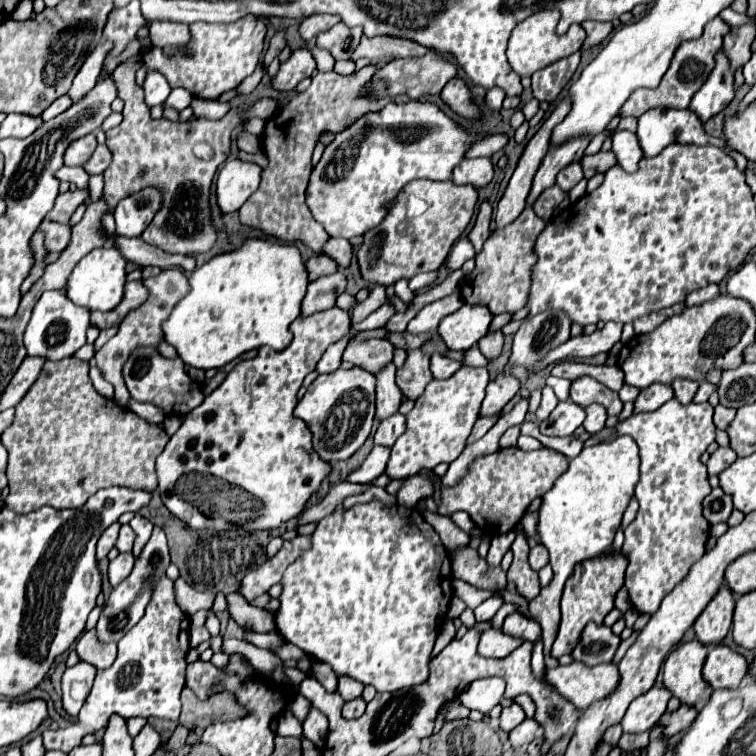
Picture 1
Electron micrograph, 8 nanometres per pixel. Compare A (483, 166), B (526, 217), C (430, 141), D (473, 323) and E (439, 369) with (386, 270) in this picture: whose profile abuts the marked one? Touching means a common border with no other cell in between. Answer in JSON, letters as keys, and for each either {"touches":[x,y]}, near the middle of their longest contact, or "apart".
{"A":{"touches":[463,184]},"B":"apart","C":{"touches":[398,197]},"D":"apart","E":"apart"}

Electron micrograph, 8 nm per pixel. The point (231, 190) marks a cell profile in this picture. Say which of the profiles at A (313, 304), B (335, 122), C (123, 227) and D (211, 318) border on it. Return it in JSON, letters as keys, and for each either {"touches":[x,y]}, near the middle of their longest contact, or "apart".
{"A":"apart","B":{"touches":[254,191]},"C":"apart","D":"apart"}

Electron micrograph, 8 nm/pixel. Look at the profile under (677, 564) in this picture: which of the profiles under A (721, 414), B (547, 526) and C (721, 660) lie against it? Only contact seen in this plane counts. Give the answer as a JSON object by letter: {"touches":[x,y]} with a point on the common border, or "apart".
{"A":{"touches":[713,419]},"B":{"touches":[638,454]},"C":"apart"}

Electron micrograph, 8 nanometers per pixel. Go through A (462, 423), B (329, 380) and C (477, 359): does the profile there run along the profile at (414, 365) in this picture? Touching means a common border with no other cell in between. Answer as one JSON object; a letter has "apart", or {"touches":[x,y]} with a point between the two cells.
{"A":{"touches":[424,389]},"B":"apart","C":"apart"}

